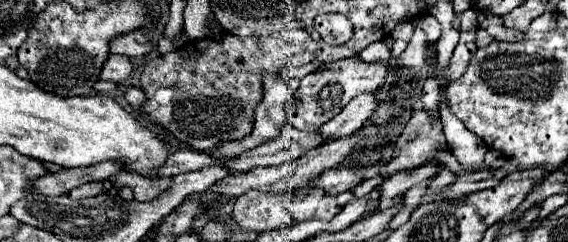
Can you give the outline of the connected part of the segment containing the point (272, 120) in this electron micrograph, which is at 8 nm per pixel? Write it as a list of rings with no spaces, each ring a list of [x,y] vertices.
[[[263,75],[263,101],[257,105],[257,121],[253,125],[253,133],[247,135],[243,141],[225,143],[217,151],[211,153],[215,159],[229,159],[237,157],[241,151],[253,149],[281,133],[281,127],[289,123],[285,115],[285,103],[291,97],[291,89],[285,85],[281,75]]]

